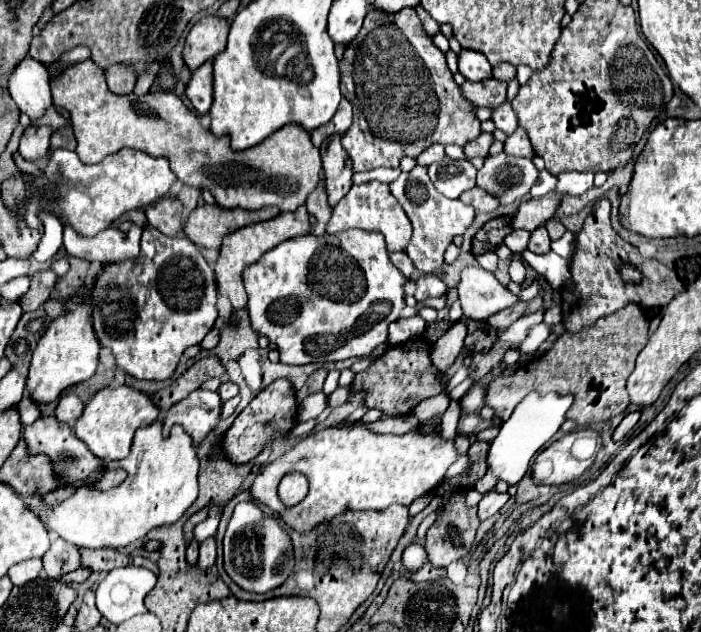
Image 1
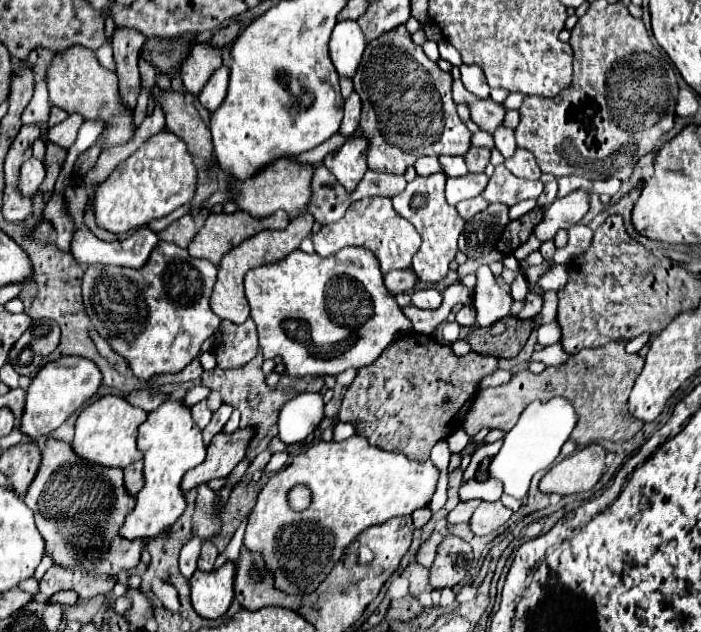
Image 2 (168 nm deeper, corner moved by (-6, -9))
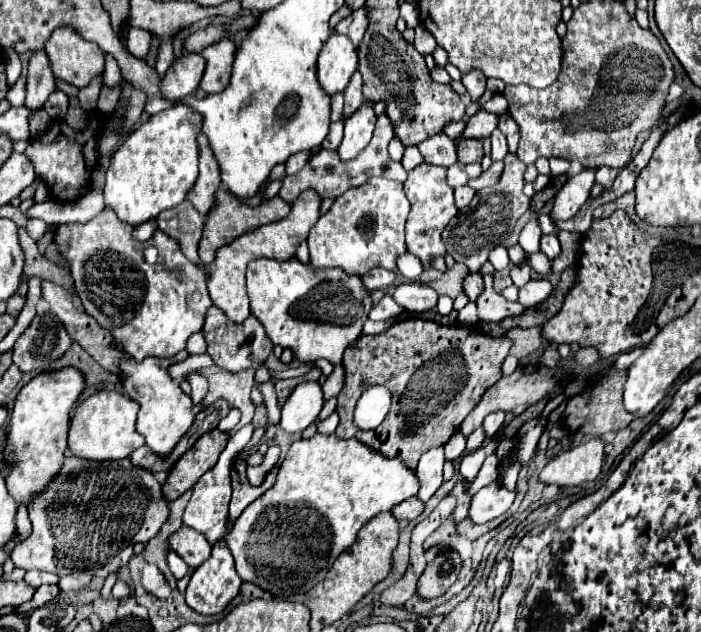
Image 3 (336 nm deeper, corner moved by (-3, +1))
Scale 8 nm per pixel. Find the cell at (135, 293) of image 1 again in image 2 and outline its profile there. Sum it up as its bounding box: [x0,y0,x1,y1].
[82,241,220,381]

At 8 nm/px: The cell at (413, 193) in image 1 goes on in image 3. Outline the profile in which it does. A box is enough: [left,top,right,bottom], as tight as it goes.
[405,163,457,269]

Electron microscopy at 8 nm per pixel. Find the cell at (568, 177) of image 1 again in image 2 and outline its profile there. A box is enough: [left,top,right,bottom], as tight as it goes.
[558,175,592,197]

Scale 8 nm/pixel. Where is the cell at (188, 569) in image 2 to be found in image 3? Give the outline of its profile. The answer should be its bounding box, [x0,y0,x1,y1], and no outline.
[167,553,189,581]

